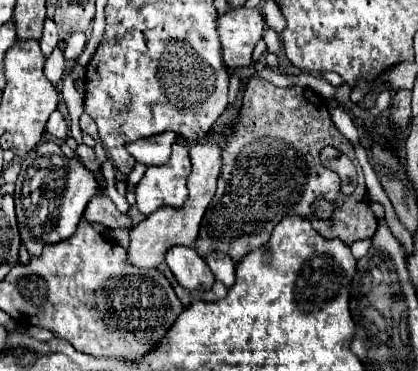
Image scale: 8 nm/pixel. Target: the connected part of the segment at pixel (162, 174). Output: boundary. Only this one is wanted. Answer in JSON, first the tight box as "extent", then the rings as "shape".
{"extent":[136,143,190,215],"shape":[[[182,143],[172,145],[172,157],[166,165],[148,167],[142,181],[136,185],[136,207],[142,215],[150,215],[160,207],[182,207],[188,189],[186,179],[190,175],[188,147]]]}

